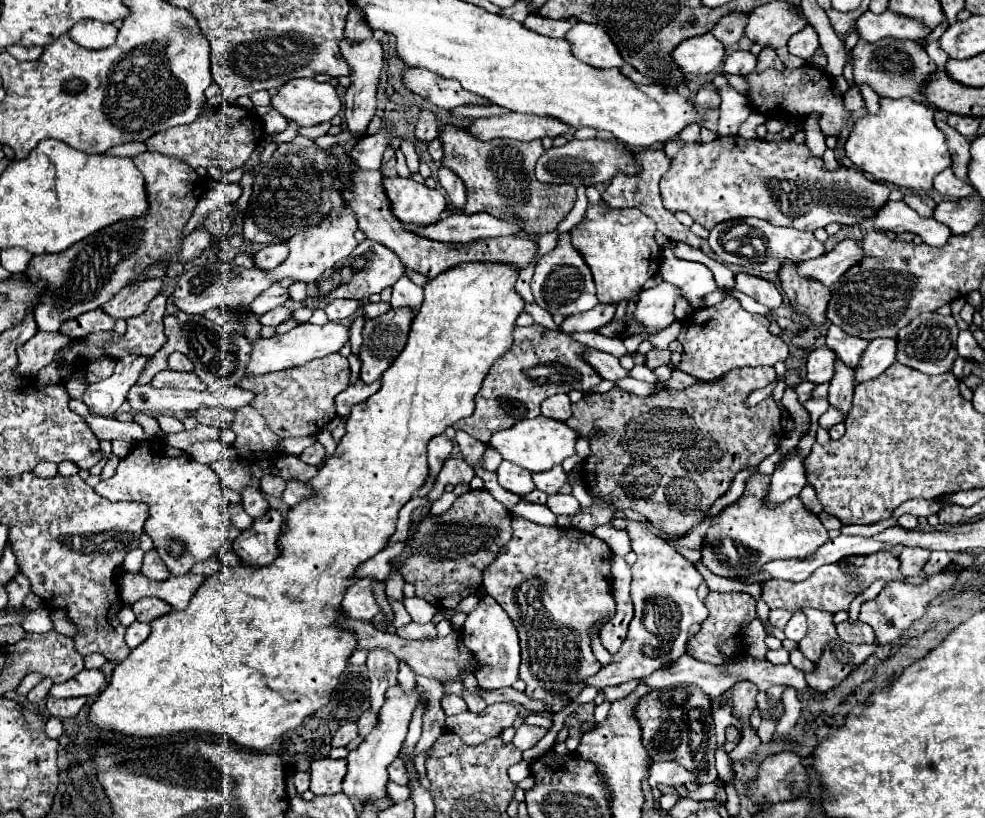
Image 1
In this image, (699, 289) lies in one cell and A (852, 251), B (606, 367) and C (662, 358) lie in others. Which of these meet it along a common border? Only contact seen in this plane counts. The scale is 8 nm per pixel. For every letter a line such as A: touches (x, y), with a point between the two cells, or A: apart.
A: apart
B: apart
C: apart

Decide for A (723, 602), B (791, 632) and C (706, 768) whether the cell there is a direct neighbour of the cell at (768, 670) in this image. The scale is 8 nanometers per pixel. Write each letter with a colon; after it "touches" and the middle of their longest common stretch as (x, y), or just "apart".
A: touches (706, 661)
B: apart
C: touches (687, 685)

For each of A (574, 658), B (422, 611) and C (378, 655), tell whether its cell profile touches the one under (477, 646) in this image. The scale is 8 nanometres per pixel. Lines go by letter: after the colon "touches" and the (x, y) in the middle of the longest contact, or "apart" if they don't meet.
A: touches (513, 626)
B: apart
C: apart

